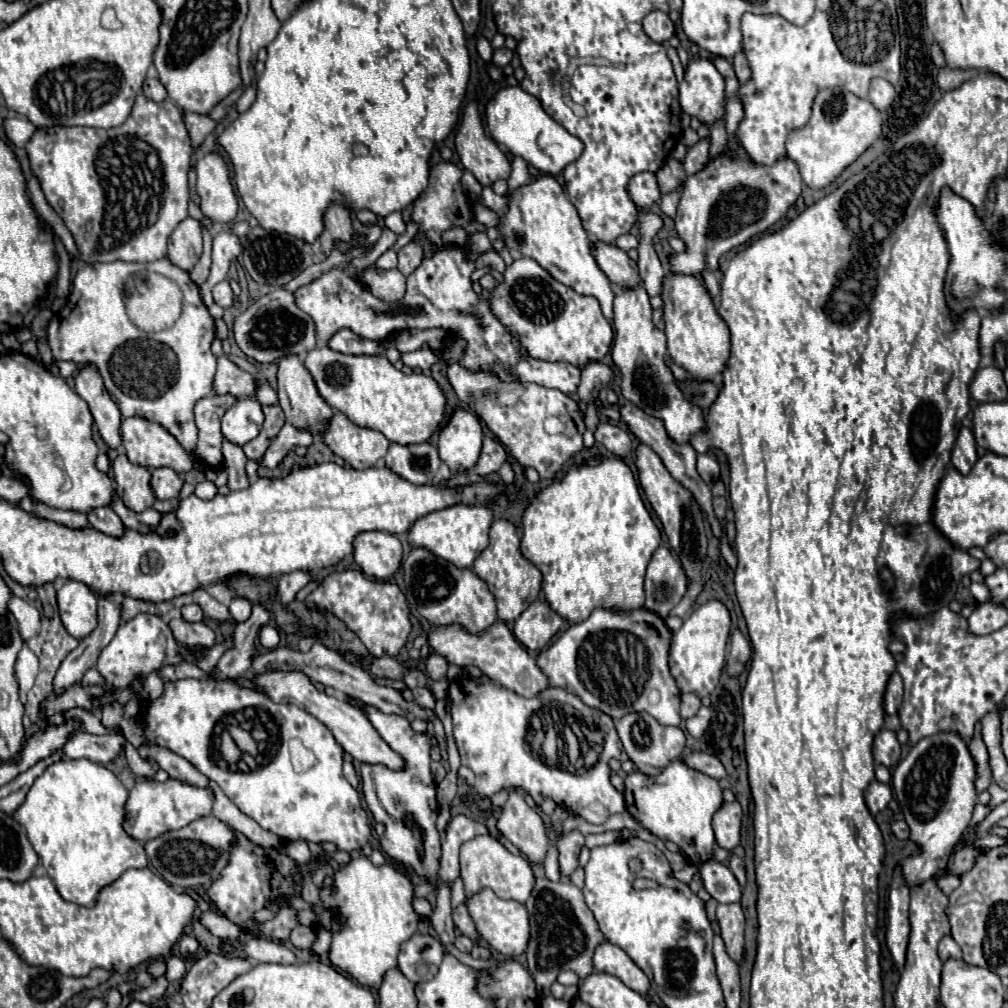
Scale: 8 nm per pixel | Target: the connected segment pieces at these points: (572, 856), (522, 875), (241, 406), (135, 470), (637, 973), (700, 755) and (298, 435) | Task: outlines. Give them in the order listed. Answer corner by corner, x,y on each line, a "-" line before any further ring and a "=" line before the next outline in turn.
576,830
568,832
556,842
556,846
560,852
560,858
558,858
560,872
562,872
562,876
568,878
578,868
578,856
580,856
580,850
584,846
584,836
=
476,836
474,840
468,840
460,848
460,876
464,882
464,892
466,898
478,894
484,888
494,890
496,896
504,900
516,900
516,902
526,902
532,886
534,886
534,874
532,866
524,856
514,856
510,854
498,840
490,836
=
238,398
222,418
222,434
234,444
246,444
262,430
264,412
256,398
=
120,452
112,462
112,470
118,484
116,494
124,500
128,508
132,508
134,512
142,512
152,506
156,496
150,486
150,470
146,466
132,464
126,454
=
602,942
594,950
594,970
612,974
620,978
628,988
632,988
638,994
648,994
650,980
644,976
644,972
626,956
626,952
610,942
=
692,752
688,758
686,758
686,764
698,772
704,772
716,780
720,778
728,778
728,772
724,768
724,764
716,758
716,756
710,756
710,754
704,754
704,752
=
286,422
280,430
280,434
276,436
276,440
272,442
272,446
268,448
268,452
262,458
260,466
266,468
276,468
276,464
280,464
284,460
284,456
294,448
294,446
310,446
314,440
314,436
304,430
304,428
296,428
290,422

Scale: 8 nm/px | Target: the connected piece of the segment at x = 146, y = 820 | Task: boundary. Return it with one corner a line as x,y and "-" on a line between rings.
168,778
166,782
138,782
130,790
130,796
126,802
124,828
132,838
144,844
164,832
180,830
190,822
208,816
212,812
212,804
214,804
212,788
192,786
176,778

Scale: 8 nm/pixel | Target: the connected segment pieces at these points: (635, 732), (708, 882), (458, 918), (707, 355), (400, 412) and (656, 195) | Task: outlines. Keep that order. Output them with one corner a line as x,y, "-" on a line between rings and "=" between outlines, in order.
644,712
620,718
618,724
616,724
616,730
618,730
618,736
622,740
624,752
634,762
636,772
640,772
644,776
658,776
672,760
682,756
682,750
684,750
684,744
686,744
686,736
680,728
662,726
652,716
648,716
=
710,860
700,866
700,878
704,882
706,892
720,904
732,904
740,902
740,886
734,874
726,864
720,864
716,860
=
460,904
458,908
452,910
452,918
454,918
454,926
456,926
462,934
466,934
472,942
478,942
480,934
478,934
476,924
474,924
474,920
472,920
472,916
470,916
470,912
468,912
468,908
466,908
464,904
=
666,274
662,298
664,298
664,322
666,322
664,332
668,338
668,352
672,360
700,382
718,378
728,366
730,334
724,320
718,316
710,294
702,284
702,278
=
328,346
306,354
304,366
312,374
320,396
346,414
356,426
382,432
396,444
422,444
440,430
446,418
446,398
432,376
404,374
396,370
384,354
352,356
334,352
=
640,172
630,180
630,196
636,206
648,208
660,200
660,186
652,172

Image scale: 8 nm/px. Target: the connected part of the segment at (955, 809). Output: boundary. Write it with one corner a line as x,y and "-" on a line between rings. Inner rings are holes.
940,732
930,738
922,738
908,756
892,772
892,790
906,824
910,826
910,840
918,846
916,854
900,860
900,872
908,888
920,886
932,880
946,862
968,828
974,804
976,804
976,768
968,752
966,742
952,732

